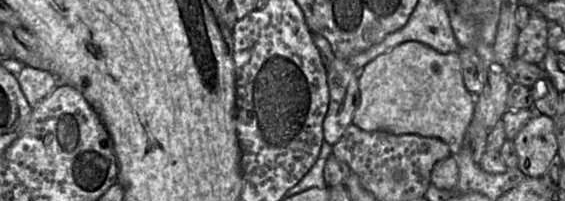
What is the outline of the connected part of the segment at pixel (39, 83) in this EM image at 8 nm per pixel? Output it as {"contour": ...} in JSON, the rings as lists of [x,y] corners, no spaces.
{"contour":[[[30,66],[22,68],[17,80],[31,108],[51,94],[58,85],[58,80],[52,73]]]}

